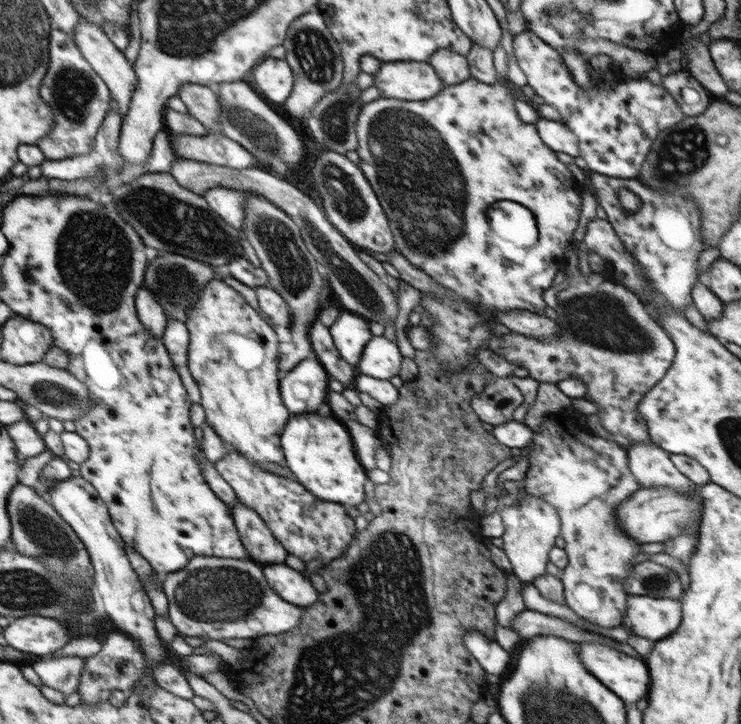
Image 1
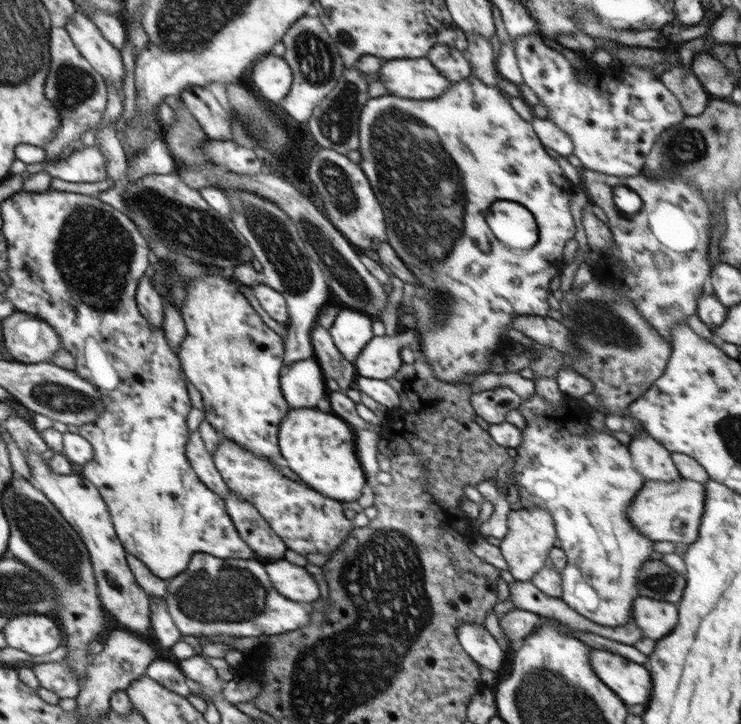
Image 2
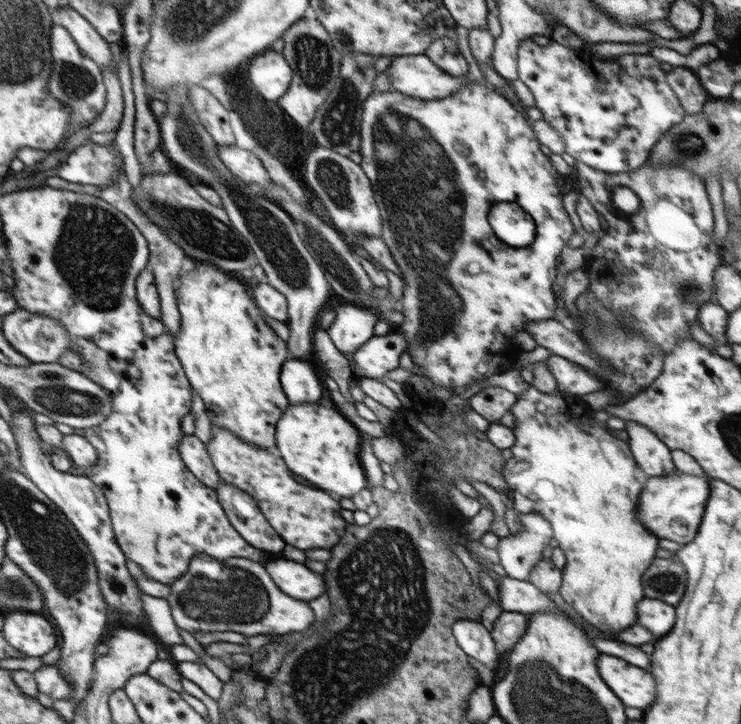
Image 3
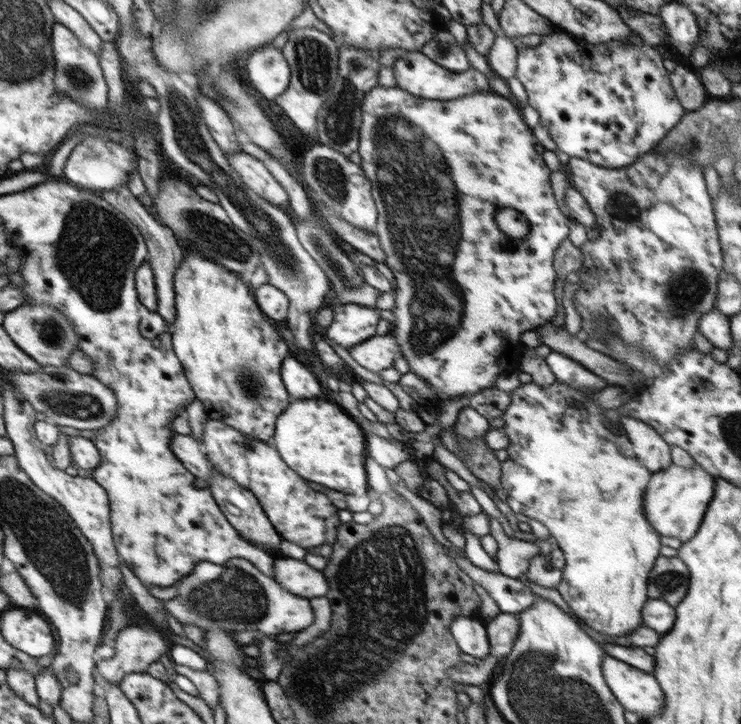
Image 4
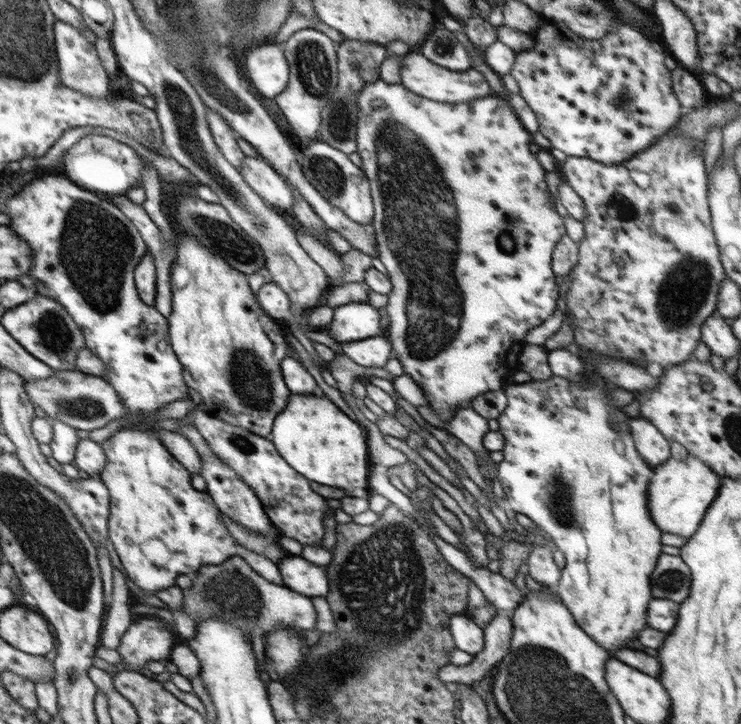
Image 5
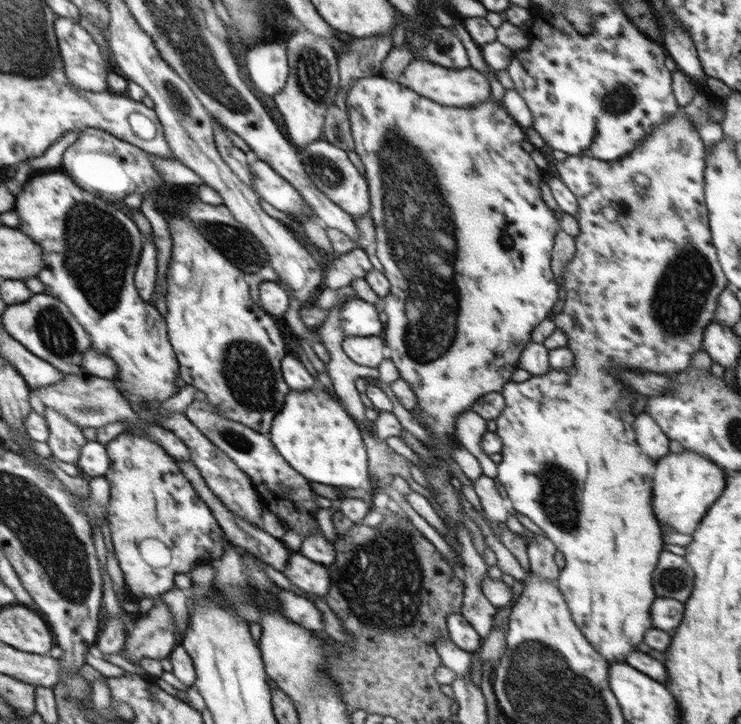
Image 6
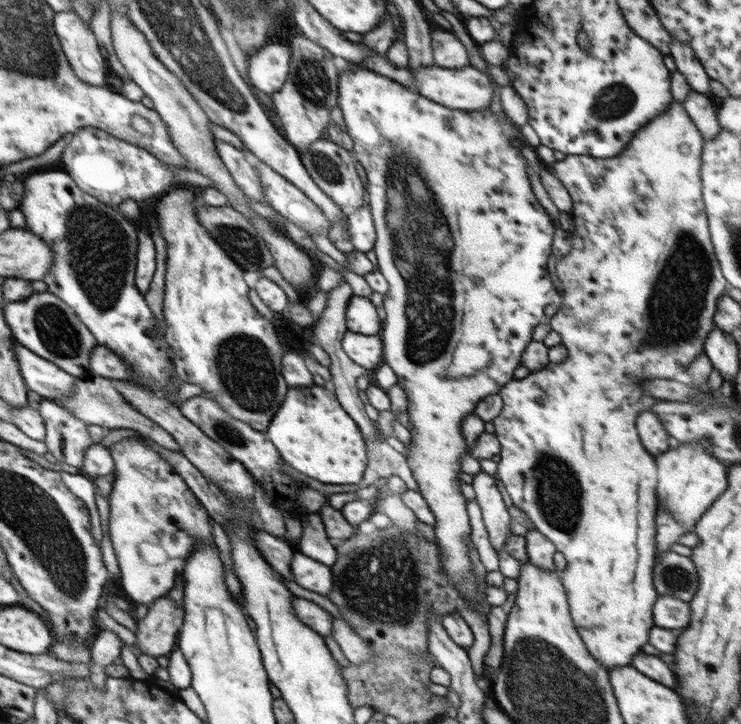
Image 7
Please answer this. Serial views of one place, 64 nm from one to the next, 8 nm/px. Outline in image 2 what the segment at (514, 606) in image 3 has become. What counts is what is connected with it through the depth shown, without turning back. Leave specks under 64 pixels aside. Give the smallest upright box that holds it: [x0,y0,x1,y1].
[510,580,645,644]

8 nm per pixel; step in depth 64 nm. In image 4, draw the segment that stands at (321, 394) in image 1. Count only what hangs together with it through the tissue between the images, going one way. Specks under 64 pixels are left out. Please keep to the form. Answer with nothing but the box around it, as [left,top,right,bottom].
[281,356,322,398]

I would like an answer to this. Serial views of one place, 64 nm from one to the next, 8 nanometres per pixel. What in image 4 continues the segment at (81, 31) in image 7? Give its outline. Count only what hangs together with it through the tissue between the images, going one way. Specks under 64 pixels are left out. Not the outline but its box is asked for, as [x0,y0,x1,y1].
[54,24,108,110]

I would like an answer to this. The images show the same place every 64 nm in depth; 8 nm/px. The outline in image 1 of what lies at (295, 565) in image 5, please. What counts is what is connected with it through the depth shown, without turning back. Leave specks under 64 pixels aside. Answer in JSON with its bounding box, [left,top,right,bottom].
[263,564,319,607]

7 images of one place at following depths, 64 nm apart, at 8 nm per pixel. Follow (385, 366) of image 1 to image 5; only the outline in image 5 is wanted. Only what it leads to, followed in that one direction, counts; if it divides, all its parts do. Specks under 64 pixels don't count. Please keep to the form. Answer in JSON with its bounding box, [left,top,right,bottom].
[341,334,394,369]

